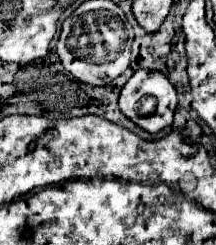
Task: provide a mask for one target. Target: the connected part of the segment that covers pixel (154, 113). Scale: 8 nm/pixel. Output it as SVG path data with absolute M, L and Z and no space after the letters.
M138 69L128 79L128 83L122 87L118 105L120 105L120 111L130 121L134 121L138 127L142 127L148 133L158 133L172 123L172 117L176 111L176 89L164 73L150 71L150 69Z

